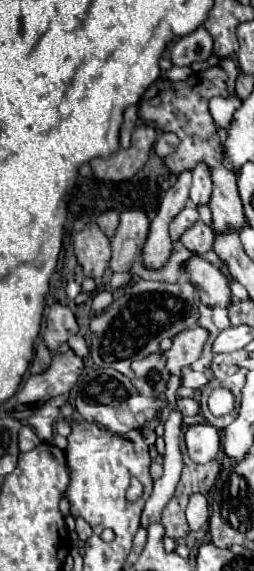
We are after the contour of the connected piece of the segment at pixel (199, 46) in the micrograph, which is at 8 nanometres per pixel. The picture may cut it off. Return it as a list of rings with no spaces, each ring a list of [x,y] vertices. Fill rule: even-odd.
[[[198,27],[194,33],[178,39],[170,51],[172,63],[178,67],[184,65],[192,65],[192,63],[200,63],[206,61],[212,55],[212,37],[204,27]]]

